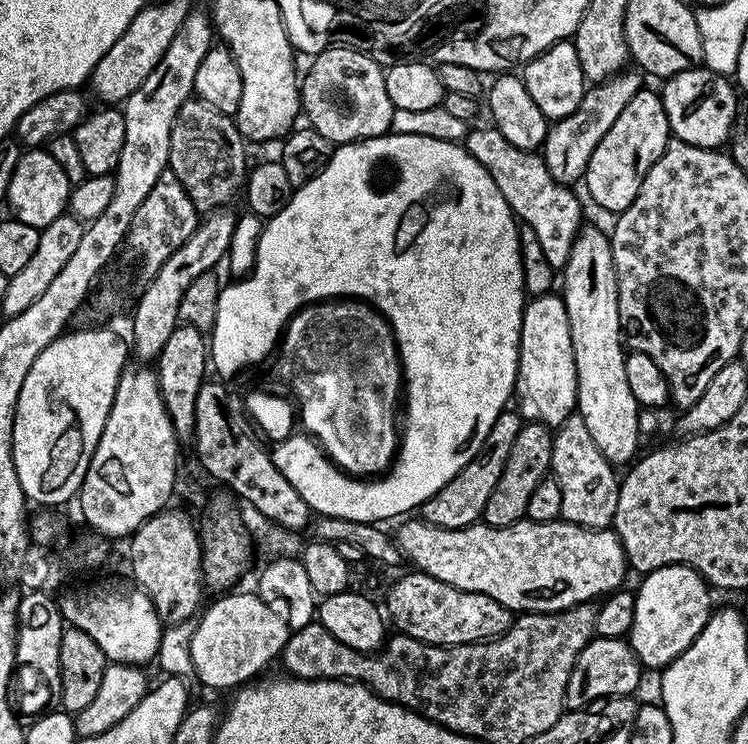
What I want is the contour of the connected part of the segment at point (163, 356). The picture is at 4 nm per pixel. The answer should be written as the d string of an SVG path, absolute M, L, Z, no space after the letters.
M181 323L174 330L174 334L170 334L166 346L162 346L154 364L162 402L170 414L170 422L181 441L191 441L196 435L194 405L198 402L198 390L206 383L204 371L207 368L210 368L210 348L206 343L205 333L198 331L194 326Z

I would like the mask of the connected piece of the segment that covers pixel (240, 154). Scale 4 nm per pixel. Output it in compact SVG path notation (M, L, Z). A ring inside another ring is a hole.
M193 98L180 107L170 130L168 166L178 182L182 182L186 194L190 194L197 213L215 212L217 208L231 205L235 196L237 199L246 179L244 147L246 141L236 129L235 119L222 114L222 110L214 110L210 102Z

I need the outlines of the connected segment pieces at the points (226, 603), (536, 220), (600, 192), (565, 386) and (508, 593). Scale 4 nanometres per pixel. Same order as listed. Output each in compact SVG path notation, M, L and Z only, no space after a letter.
M236 590L231 594L224 594L214 599L216 601L209 608L207 605L203 609L202 615L196 621L190 654L193 655L195 679L200 679L208 688L229 688L229 690L235 690L249 682L255 681L261 675L259 672L275 656L277 659L283 653L290 635L290 629L286 626L286 622L282 622L282 618L278 618L278 614L274 614L274 610L270 610L270 606L266 606L266 602L262 602L262 598L257 596L255 591L238 591Z
M494 126L487 127L473 127L464 137L463 147L488 171L490 178L494 178L494 186L498 186L502 198L506 198L517 221L534 230L544 257L550 261L552 269L564 269L582 227L579 198L572 193L575 191L569 185L559 184L554 174L550 174L543 155L522 150L513 143L506 142L506 138L502 138Z
M642 90L630 98L630 103L610 130L606 130L606 138L598 142L594 149L594 155L590 158L590 166L586 170L582 184L588 187L592 200L600 208L605 208L611 214L619 214L627 210L630 202L638 194L642 186L642 178L658 162L658 158L666 150L670 133L668 131L668 119L660 92L648 92Z
M563 295L533 296L525 303L524 317L520 327L520 361L518 371L516 371L514 404L525 421L539 422L549 426L564 424L566 418L577 411L574 350L570 338L570 318L566 314Z
M419 518L405 519L394 539L400 555L409 560L413 569L422 571L435 580L446 582L458 590L474 594L486 594L494 602L502 602L513 614L525 612L561 612L579 604L603 598L619 589L624 575L629 575L628 559L622 550L622 542L615 531L606 528L583 528L577 524L565 524L563 520L534 522L522 519L517 524L495 528L483 522L468 528L439 528Z

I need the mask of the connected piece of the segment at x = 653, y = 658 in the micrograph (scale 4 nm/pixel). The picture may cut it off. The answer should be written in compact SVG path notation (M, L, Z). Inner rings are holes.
M685 564L662 566L643 577L635 589L634 626L630 633L632 652L645 669L663 670L698 638L714 611L713 593L707 580Z

